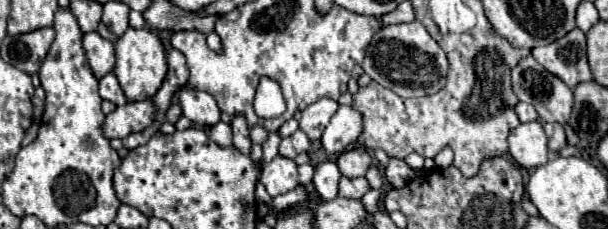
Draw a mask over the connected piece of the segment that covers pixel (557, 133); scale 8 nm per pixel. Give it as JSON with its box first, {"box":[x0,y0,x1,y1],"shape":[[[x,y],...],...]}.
{"box":[543,123,567,153],"shape":[[[545,123],[543,129],[545,129],[545,135],[547,135],[547,139],[549,139],[549,149],[551,149],[553,153],[559,153],[559,151],[567,145],[563,127],[561,127],[561,125],[555,125],[555,123]]]}

